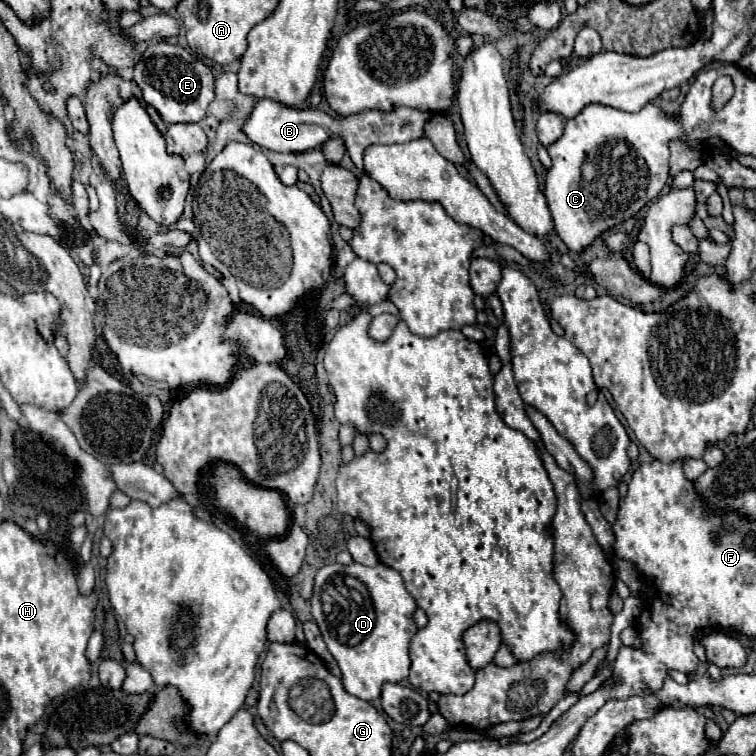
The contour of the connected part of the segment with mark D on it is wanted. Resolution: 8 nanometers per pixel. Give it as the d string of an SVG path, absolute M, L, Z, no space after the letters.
M327 564L317 570L313 596L311 596L311 614L323 634L323 640L337 660L341 668L341 682L345 690L361 700L373 700L381 696L381 688L385 682L397 684L409 676L409 640L417 632L417 626L413 622L413 614L417 610L415 600L409 596L409 592L403 586L403 580L397 570L377 564L377 566L363 566L363 564Z

